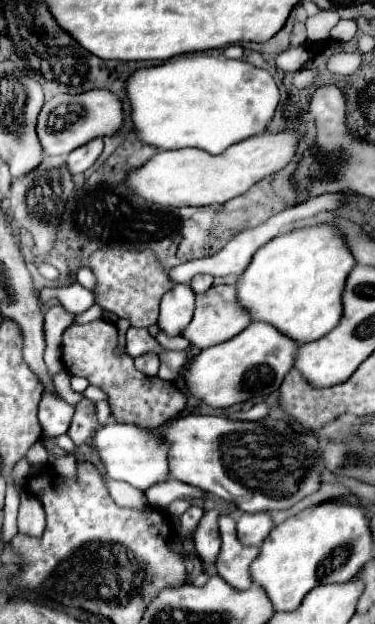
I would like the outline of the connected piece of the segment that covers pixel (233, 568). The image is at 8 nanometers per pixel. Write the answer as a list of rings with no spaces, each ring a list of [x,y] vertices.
[[[221,514],[219,530],[221,530],[223,546],[221,546],[221,552],[215,562],[217,574],[235,590],[247,590],[253,584],[249,578],[249,564],[259,554],[259,548],[243,546],[237,540],[235,518],[229,514]]]

